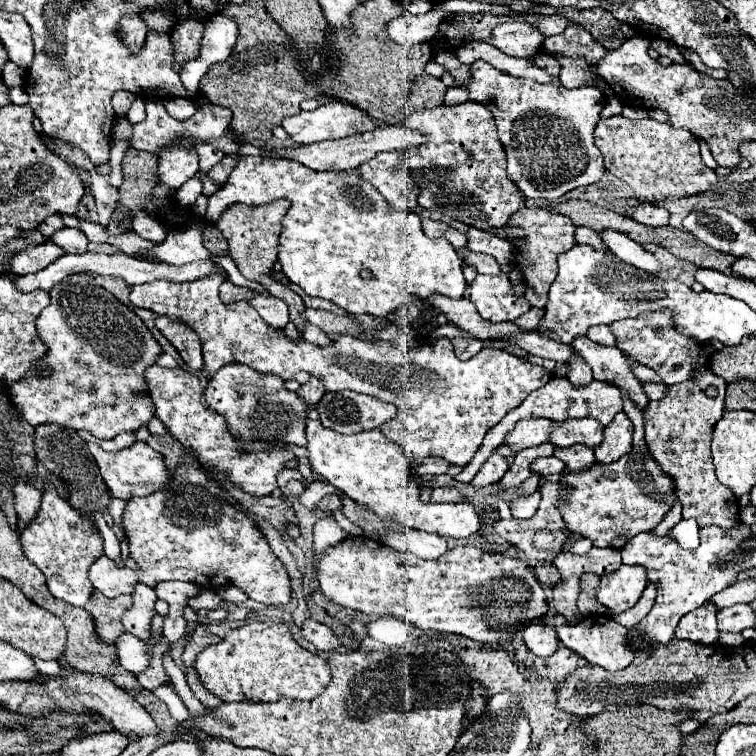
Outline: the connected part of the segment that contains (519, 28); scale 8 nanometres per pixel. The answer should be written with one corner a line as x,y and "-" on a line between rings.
509,20
493,28
489,44
515,58
535,58
545,36
528,23

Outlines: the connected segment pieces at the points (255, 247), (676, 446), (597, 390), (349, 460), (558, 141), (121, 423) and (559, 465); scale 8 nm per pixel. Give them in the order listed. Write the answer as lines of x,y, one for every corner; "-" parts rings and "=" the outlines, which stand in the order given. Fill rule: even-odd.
275,200
269,206
261,206
261,208
245,208
241,204
229,208
229,212
223,212
221,222
217,222
217,228
223,232
223,236
229,242
229,256
233,258
233,262
237,264
239,272
247,278
247,280
255,280
259,282
271,296
277,296
281,300
285,300
289,304
289,314
291,320
295,322
297,328
305,326
307,320
301,316
305,304
301,300
299,294
295,294
291,288
287,288
285,284
279,284
273,278
273,268
277,262
277,240
279,240
279,228
281,228
281,220
285,216
285,212
289,210
291,202
289,200
=
699,372
695,380
669,386
669,394
659,402
649,402
649,408
643,412
647,446
665,472
675,476
683,518
695,518
699,526
717,524
721,528
733,528
739,522
739,502
717,480
711,456
711,434
725,410
725,386
725,380
713,372
=
553,378
549,384
545,384
543,388
539,388
537,392
531,392
527,396
527,400
521,402
521,406
517,406
513,412
507,412
507,416
501,420
501,424
497,424
495,428
491,428
483,440
483,444
479,446
477,454
473,456
471,464
461,472
457,474
455,478
459,482
471,482
473,476
481,470
483,462
491,456
491,452
503,444
505,436
513,430
513,426
523,420
523,418
531,418
531,416
537,416
537,418
549,418
549,420
569,420
569,418
595,418
599,420
603,426
613,420
615,415
623,411
623,399
621,389
617,386
613,386
609,382
593,380
587,386
573,386
567,378
=
309,418
305,434
311,468
347,498
371,510
373,514
389,518
405,530
425,530
451,538
467,538
479,530
479,516
469,502
421,502
417,480
409,472
405,454
401,452
401,448
397,448
393,440
385,438
381,430
343,436
327,430
319,422
319,418
=
485,60
473,62
471,74
473,74
471,80
465,84
465,88
469,88
469,100
479,102
493,112
499,128
499,138
507,152
507,174
527,200
539,200
539,198
557,200
573,188
587,186
601,180
605,166
601,160
601,152
593,142
593,130
599,122
599,112
605,104
605,96
601,90
587,84
575,90
567,90
559,82
559,78
553,78
547,84
539,84
527,78
515,78
497,70
=
89,272
87,278
85,274
79,276
81,278
65,278
57,286
53,286
53,290
49,292
51,304
37,316
37,330
41,332
41,338
49,348
49,356
45,358
53,368
53,376
45,376
45,380
37,380
37,376
33,376
33,380
21,380
21,384
13,384
9,392
15,404
21,404
23,418
31,426
55,422
75,430
87,430
107,440
121,432
139,430
139,426
147,424
155,416
153,402
149,400
149,392
145,388
143,372
147,366
155,364
163,348
157,344
143,320
133,314
129,306
121,304
105,288
103,294
91,294
97,292
99,284
=
551,456
551,458
539,458
537,462
531,464
531,472
537,472
541,476
547,474
561,474
565,470
565,462
561,462
559,458

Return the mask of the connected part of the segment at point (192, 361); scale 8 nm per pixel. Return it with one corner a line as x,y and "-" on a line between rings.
157,316
155,320
157,330
175,346
175,350
181,356
181,362
191,368
191,370
203,370
203,356
201,356
201,342
197,340
197,334
193,334
193,330
189,330
187,326
171,320
171,318
163,318

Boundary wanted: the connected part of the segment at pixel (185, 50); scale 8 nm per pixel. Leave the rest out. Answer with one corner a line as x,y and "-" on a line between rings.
183,20
181,24
177,24
177,28
173,28
171,36
173,36
173,52
177,52
175,64
183,64
185,60
197,58
199,26
195,20

